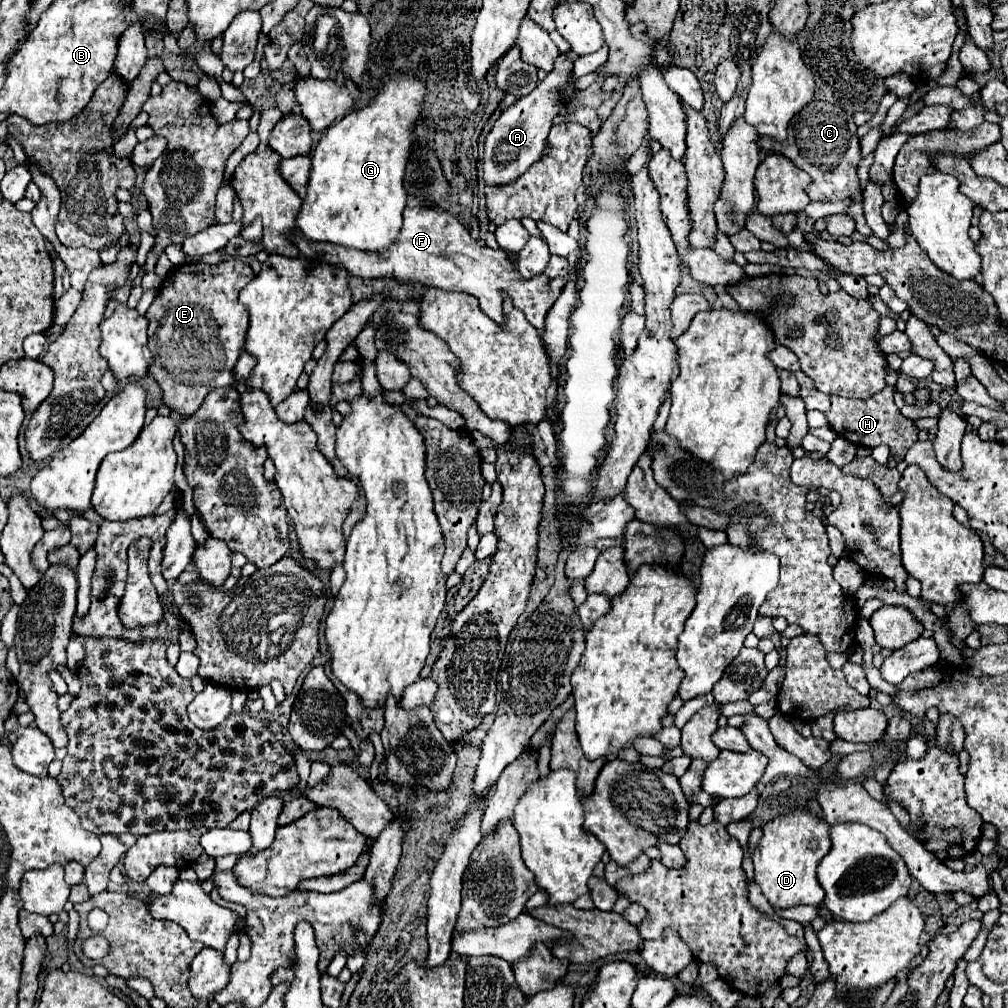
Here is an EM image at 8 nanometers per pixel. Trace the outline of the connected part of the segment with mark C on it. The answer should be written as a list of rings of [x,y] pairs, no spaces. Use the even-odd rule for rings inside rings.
[[[813,101],[813,103],[815,105],[809,105],[809,109],[799,111],[789,121],[785,141],[775,141],[771,137],[759,137],[757,145],[765,153],[779,153],[795,161],[799,169],[811,175],[813,183],[807,187],[807,195],[811,201],[851,199],[848,215],[855,220],[856,230],[865,236],[871,236],[871,229],[864,218],[859,177],[855,173],[857,163],[861,161],[859,137],[855,135],[857,125],[853,123],[853,117],[849,113],[843,113],[843,109],[839,109],[839,105],[831,105],[827,101]]]

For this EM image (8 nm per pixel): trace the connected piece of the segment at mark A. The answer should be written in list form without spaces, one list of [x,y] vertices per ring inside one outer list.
[[[559,55],[555,59],[553,71],[525,97],[517,99],[511,107],[507,107],[501,117],[495,121],[491,133],[485,139],[485,181],[491,185],[507,185],[515,177],[523,175],[533,163],[543,157],[545,141],[553,119],[563,109],[561,89],[567,85],[573,71],[573,57]]]

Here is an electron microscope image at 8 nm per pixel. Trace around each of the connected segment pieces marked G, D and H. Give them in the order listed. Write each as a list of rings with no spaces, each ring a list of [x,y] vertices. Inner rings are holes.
[[[399,73],[389,77],[377,87],[375,99],[357,111],[351,111],[341,121],[335,121],[327,133],[321,137],[313,151],[313,171],[309,177],[307,199],[303,201],[301,213],[295,219],[297,229],[305,233],[311,241],[329,241],[343,247],[365,249],[365,251],[383,251],[387,249],[401,229],[401,213],[405,209],[405,167],[411,149],[411,131],[421,119],[423,99],[427,87],[421,77],[415,73]]]
[[[791,809],[767,821],[761,831],[763,837],[759,839],[753,851],[753,865],[755,881],[759,883],[769,903],[781,909],[795,905],[819,907],[823,903],[825,893],[815,879],[815,869],[819,865],[819,859],[823,859],[831,847],[829,823],[823,817],[817,817],[805,809]]]
[[[801,371],[797,373],[797,381],[801,385],[801,397],[805,401],[807,409],[817,409],[821,413],[825,413],[825,417],[829,419],[833,431],[855,443],[855,445],[865,445],[865,447],[877,447],[881,443],[887,443],[891,453],[897,457],[897,461],[903,461],[907,449],[917,441],[917,427],[911,419],[905,419],[901,415],[901,411],[897,409],[897,405],[893,403],[893,393],[895,389],[885,387],[883,391],[879,391],[875,397],[867,399],[867,401],[859,401],[859,399],[847,399],[847,397],[839,397],[839,395],[827,395],[827,393],[819,393],[813,385],[813,381],[803,375]]]

